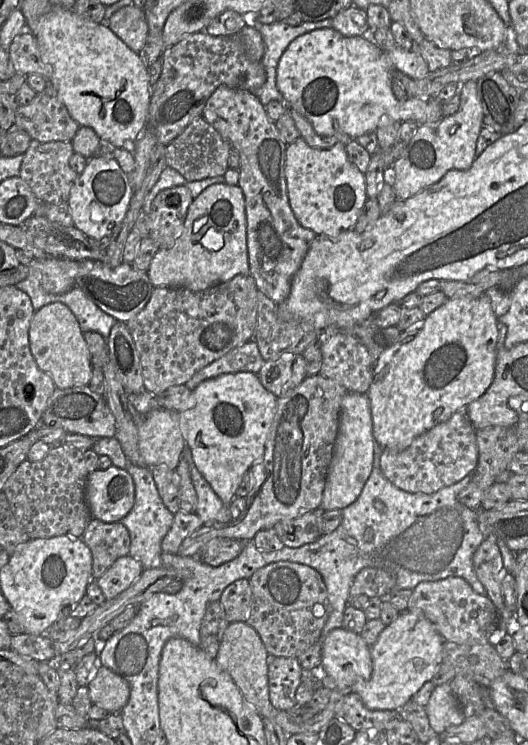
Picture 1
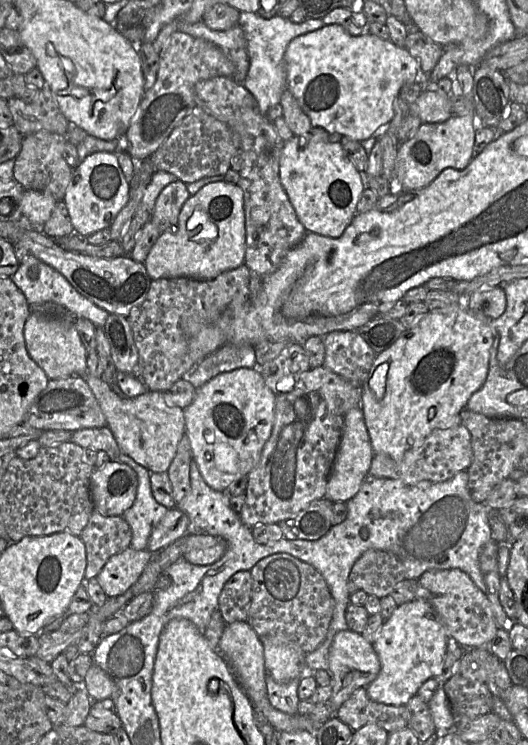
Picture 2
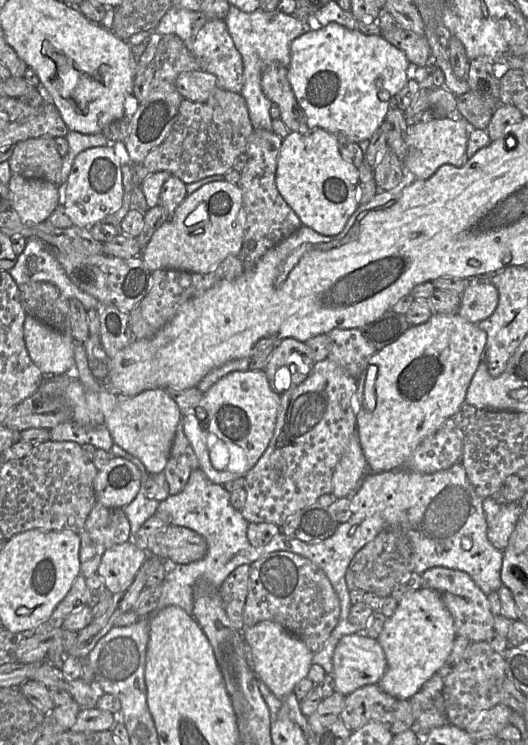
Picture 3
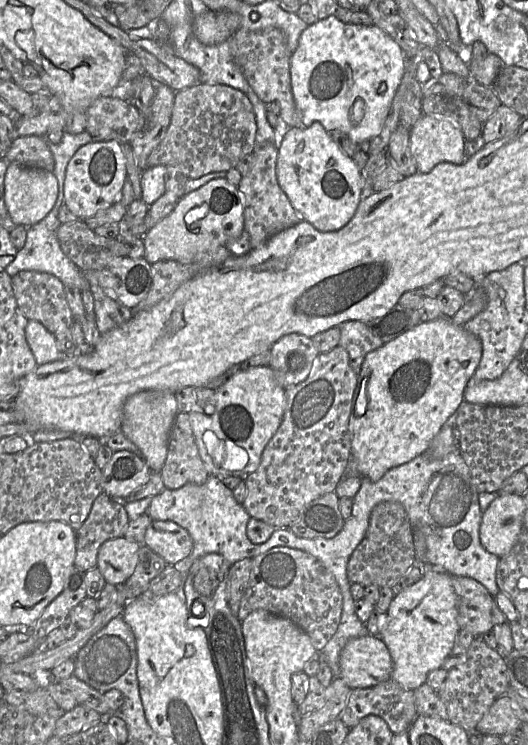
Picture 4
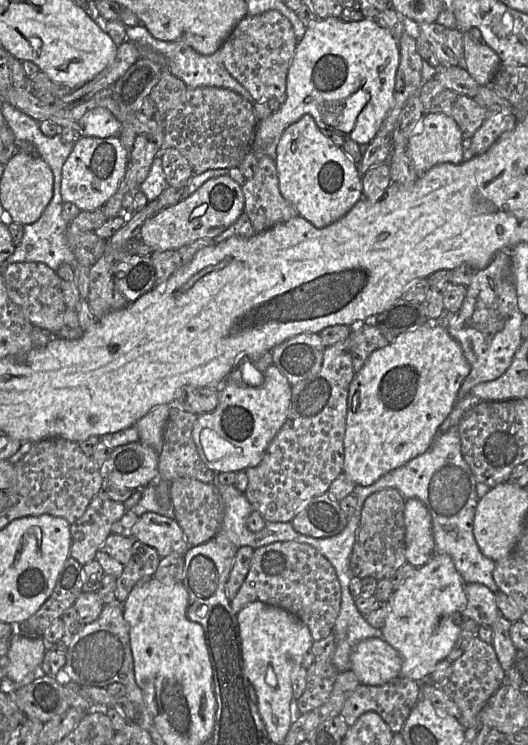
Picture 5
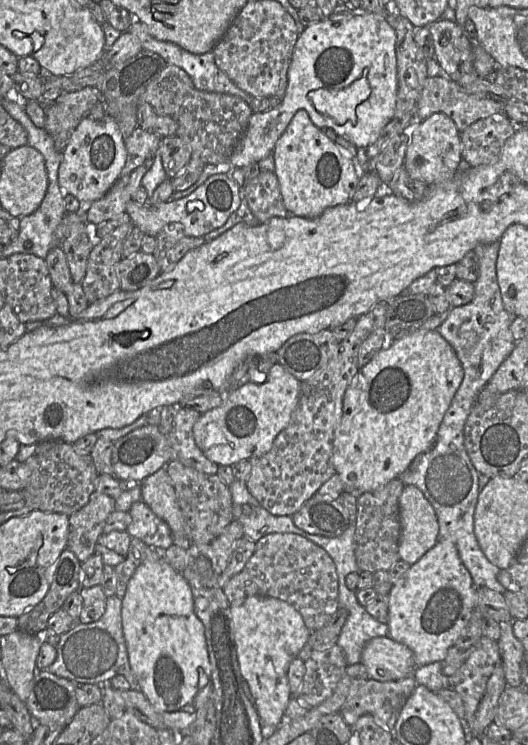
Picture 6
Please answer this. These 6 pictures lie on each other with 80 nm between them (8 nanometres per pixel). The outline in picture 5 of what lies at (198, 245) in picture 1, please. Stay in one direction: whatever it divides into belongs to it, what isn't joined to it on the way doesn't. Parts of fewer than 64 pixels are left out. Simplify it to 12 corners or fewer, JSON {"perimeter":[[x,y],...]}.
{"perimeter":[[213,177],[141,227],[153,251],[214,238],[244,212],[241,186]]}

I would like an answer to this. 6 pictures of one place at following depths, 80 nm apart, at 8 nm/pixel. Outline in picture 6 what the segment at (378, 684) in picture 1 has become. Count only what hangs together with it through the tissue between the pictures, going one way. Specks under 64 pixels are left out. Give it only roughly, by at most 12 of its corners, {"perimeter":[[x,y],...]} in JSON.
{"perimeter":[[439,539],[389,593],[388,636],[443,662],[477,587]]}

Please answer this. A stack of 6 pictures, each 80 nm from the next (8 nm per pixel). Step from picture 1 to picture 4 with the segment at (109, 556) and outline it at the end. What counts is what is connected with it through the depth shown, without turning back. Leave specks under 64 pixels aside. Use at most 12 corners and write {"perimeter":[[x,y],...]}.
{"perimeter":[[102,492],[76,531],[75,566],[96,567],[101,545],[124,537],[124,504]]}

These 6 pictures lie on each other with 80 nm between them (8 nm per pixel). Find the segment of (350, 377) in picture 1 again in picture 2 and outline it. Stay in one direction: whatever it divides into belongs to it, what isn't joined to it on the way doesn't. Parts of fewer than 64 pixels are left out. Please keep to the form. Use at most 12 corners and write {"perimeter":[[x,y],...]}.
{"perimeter":[[356,331],[323,336],[324,366],[361,388],[376,358]]}

